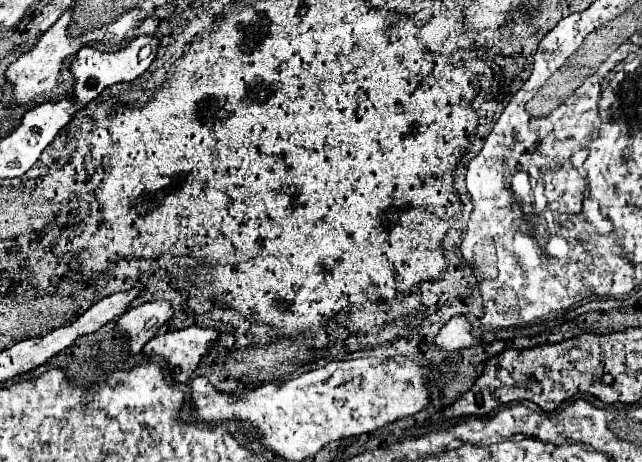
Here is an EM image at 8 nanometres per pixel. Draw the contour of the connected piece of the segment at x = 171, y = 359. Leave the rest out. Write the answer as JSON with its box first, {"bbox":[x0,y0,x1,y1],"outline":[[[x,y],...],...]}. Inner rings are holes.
{"bbox":[144,326,220,384],"outline":[[[190,326],[178,332],[158,334],[144,346],[144,354],[162,356],[168,360],[168,366],[174,374],[174,380],[184,384],[188,382],[198,364],[208,356],[210,348],[220,340],[220,332],[214,328]]]}

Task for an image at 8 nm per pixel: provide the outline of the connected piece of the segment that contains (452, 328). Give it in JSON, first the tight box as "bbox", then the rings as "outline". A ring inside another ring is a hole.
{"bbox":[434,316,476,352],"outline":[[[454,316],[442,326],[438,336],[434,338],[434,344],[444,352],[470,348],[472,344],[476,344],[476,338],[472,336],[472,324],[466,316]]]}

